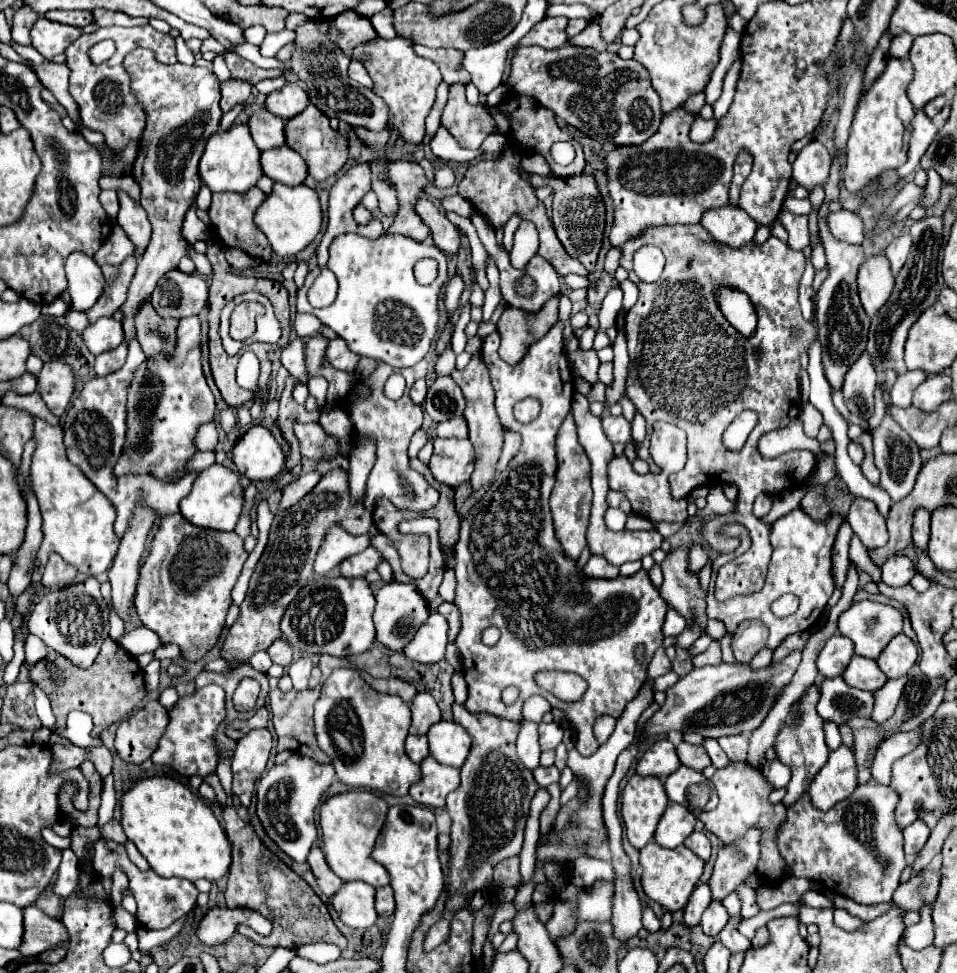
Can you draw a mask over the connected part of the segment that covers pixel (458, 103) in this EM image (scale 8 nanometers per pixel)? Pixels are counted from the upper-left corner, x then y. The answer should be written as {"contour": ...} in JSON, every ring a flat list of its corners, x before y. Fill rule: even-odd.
{"contour":[[464,84,450,86,450,98,442,114,442,126,466,148,476,150,488,134,500,132,496,106,472,106,464,96]]}

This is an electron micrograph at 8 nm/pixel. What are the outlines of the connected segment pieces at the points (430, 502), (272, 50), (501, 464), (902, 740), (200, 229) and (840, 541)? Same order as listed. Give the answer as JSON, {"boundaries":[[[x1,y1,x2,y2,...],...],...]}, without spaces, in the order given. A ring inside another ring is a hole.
{"boundaries":[[[422,360,420,364,416,364,412,368,400,368,398,374,402,374,406,378,406,392,400,400,394,402,394,400,388,400,382,390,384,390,386,378,396,374,396,370,388,364,384,364,384,362,378,362,376,372,370,378,364,380,372,388,372,396,366,398,364,402,350,400,350,404,348,404,348,412,350,412,350,418,352,418,352,424,356,426,356,430,360,430,362,434,370,434,378,440,378,458,376,458,376,464,374,464,370,476,368,476,368,482,366,482,366,508,370,512,374,512,374,506,380,498,388,498,394,506,408,508,408,510,430,510,438,500,438,492,424,480,422,474,412,470,410,464,408,464,410,438,422,426,422,408,412,404,412,400,408,398,408,388,418,378,424,378,426,372,428,372,428,362,426,360],[402,482,410,484,410,488,414,492,414,498,406,496,406,490,404,490]],[[287,29,276,33,268,33,259,46,260,53,263,56,275,56,283,46,293,42,295,37,295,32]],[[506,432,506,436,504,436,504,450,502,450,502,456,498,460,498,472,502,472,508,466,508,462,518,452,518,448,520,448,520,436,514,434,514,432,512,434]],[[920,728,914,732,906,732,906,734,896,734,894,738,888,738,886,742,882,742,882,746,876,752,874,764,872,764,872,778,882,784,890,782,890,772,892,772,892,764,894,760,902,758,904,754,908,754,908,750,912,750,918,744,918,734]],[[194,204,188,216,184,216,182,235,188,243,195,243,199,240,206,240,210,237,209,227,197,216,197,206]],[[844,520,836,542,834,542,834,550,832,550,832,578,836,578,836,588,842,588,846,582,846,574,850,568,850,558,848,558,848,546,850,546,850,538,852,538,852,528,850,524]]]}

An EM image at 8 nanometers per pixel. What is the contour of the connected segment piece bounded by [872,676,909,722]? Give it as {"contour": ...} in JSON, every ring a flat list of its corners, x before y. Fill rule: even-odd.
{"contour":[[904,676,900,680,888,680,880,690,874,692,876,696,876,706,872,710,872,720,878,720,878,722,884,722,886,718,890,718,896,710,896,704,902,696,902,690,904,690,904,684,909,678]]}

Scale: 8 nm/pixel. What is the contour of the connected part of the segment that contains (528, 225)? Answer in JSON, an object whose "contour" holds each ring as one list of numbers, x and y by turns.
{"contour":[[522,222,514,232,514,248,510,252,510,262,514,268,524,268,536,252,538,252,536,226,532,226,532,222]]}

